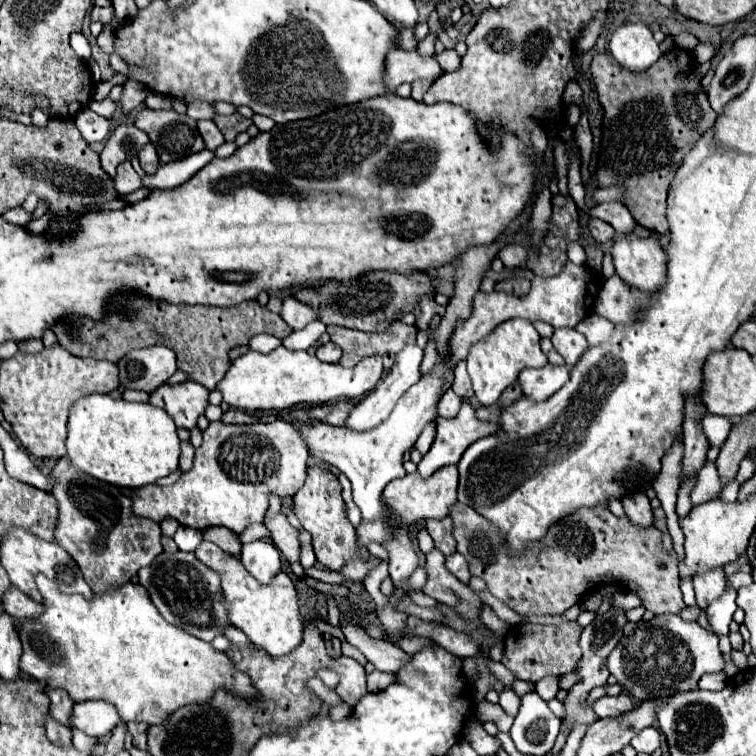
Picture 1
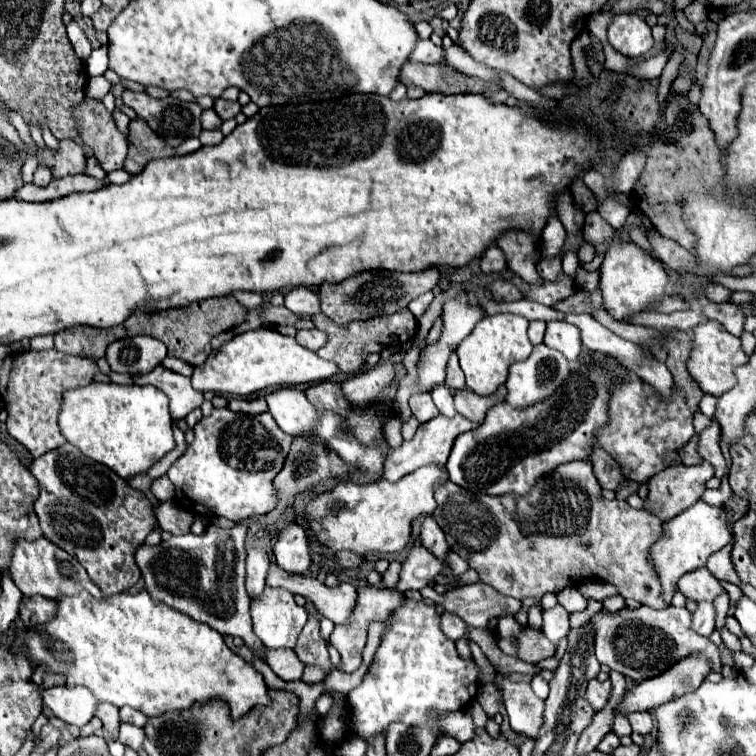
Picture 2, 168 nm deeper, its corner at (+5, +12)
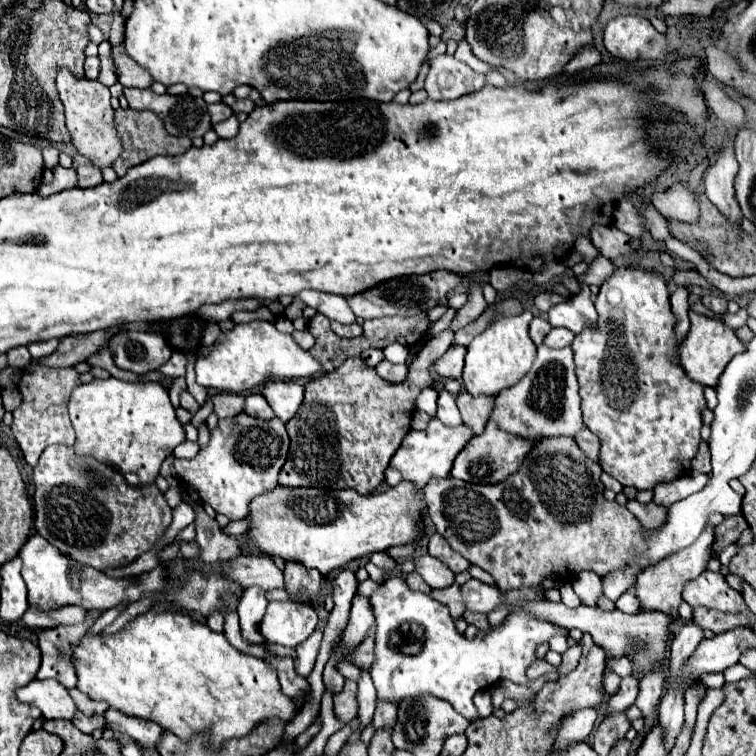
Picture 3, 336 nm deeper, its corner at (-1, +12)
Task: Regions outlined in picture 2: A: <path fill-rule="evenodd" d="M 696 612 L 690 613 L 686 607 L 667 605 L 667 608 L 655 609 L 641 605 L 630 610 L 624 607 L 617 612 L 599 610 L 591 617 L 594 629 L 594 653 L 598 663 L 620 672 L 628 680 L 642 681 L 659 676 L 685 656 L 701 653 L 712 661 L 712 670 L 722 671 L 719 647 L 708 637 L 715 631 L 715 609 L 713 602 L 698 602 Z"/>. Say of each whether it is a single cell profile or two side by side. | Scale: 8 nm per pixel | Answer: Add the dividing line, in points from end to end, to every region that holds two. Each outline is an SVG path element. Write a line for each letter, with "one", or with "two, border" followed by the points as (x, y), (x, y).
A: two, border (692, 613), (690, 628), (700, 635), (707, 637)

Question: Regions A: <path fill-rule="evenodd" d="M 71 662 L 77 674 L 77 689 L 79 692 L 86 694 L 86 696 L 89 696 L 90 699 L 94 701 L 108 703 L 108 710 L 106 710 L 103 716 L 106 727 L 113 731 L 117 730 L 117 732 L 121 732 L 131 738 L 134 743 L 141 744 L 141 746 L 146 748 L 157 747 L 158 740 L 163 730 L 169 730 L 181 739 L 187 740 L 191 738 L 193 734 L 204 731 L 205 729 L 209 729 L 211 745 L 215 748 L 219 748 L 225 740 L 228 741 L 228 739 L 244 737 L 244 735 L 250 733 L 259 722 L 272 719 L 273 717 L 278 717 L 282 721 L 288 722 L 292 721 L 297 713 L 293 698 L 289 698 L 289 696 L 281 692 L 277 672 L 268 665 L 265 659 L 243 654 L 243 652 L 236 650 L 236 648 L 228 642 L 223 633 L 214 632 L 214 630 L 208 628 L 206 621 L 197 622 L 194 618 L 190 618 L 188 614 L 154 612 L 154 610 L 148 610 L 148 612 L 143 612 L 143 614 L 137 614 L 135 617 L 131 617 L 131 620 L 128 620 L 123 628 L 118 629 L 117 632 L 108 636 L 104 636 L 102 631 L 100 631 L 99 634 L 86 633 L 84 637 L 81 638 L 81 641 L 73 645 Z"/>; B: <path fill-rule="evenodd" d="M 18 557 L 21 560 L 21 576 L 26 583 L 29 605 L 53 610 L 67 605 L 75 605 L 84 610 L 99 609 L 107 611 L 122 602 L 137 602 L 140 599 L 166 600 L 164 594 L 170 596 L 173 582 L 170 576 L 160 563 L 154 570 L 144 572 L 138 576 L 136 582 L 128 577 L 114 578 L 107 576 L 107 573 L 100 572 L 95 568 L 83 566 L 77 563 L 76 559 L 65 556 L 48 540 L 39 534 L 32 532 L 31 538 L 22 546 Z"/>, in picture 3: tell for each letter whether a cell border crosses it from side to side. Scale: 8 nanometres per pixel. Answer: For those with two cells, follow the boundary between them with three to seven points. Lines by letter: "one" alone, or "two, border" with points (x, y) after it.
A: two, border (109, 707), (119, 709), (128, 715), (135, 715), (155, 721), (163, 729)
B: one

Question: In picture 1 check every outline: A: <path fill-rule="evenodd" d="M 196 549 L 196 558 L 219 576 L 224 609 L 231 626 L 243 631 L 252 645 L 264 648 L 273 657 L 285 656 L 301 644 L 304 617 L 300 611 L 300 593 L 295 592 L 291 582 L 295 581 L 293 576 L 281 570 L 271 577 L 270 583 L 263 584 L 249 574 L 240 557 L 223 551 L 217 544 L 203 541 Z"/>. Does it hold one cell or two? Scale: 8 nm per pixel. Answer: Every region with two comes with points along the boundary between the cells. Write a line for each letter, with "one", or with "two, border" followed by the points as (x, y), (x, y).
A: one

